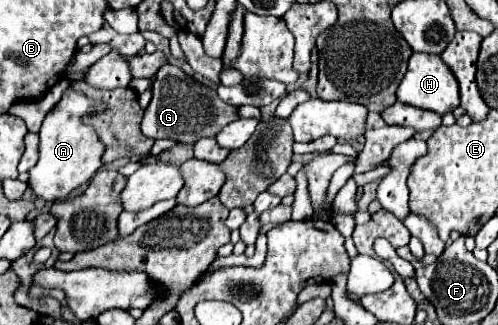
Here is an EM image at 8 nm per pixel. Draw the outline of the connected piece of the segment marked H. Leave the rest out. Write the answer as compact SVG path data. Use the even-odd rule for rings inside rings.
M413 53L409 57L407 73L397 87L397 101L443 115L447 111L453 111L455 107L459 107L459 85L457 85L457 79L453 77L451 69L441 61L441 57Z

